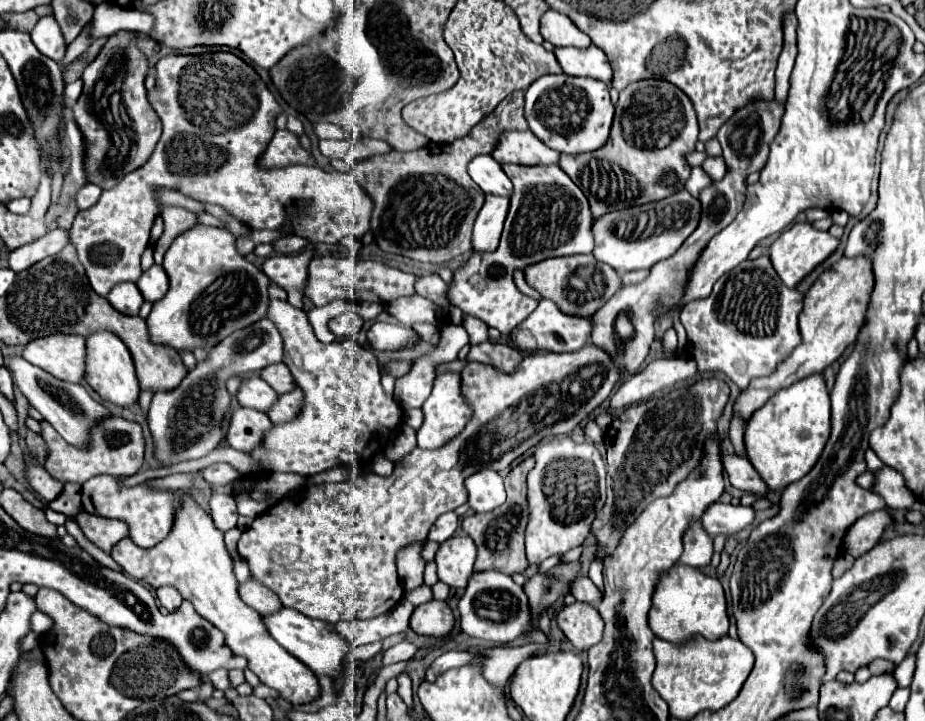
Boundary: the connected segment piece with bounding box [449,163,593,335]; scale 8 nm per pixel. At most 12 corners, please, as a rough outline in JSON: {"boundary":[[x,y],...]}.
{"boundary":[[557,163],[513,183],[497,251],[473,253],[449,301],[509,335],[537,301],[513,271],[593,251],[587,197]]}

